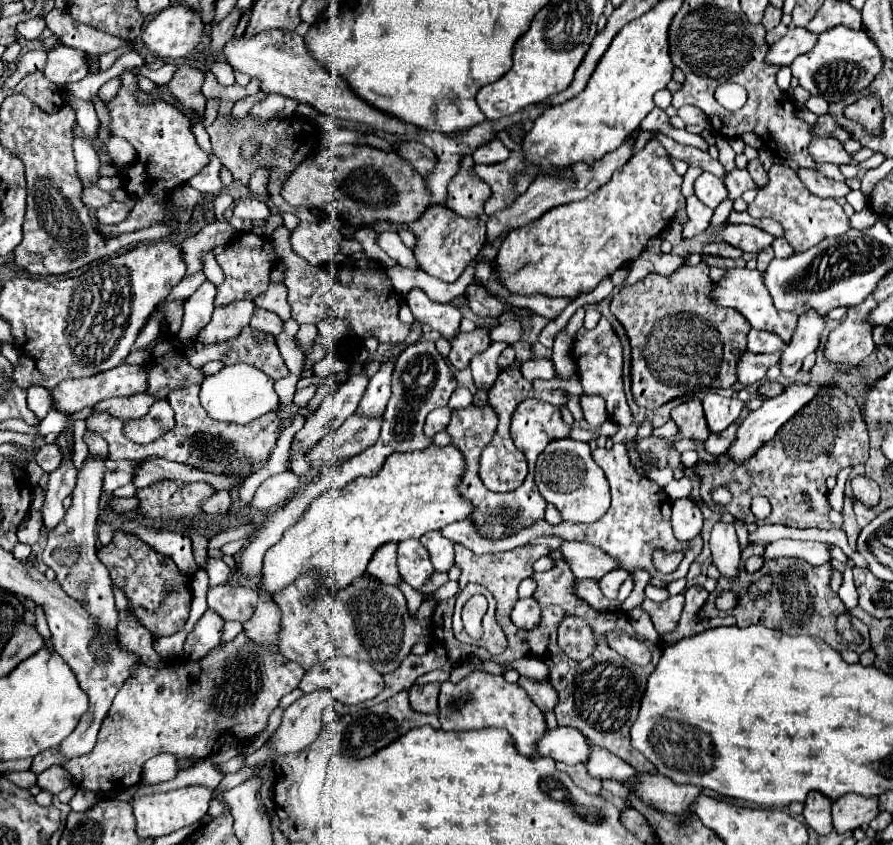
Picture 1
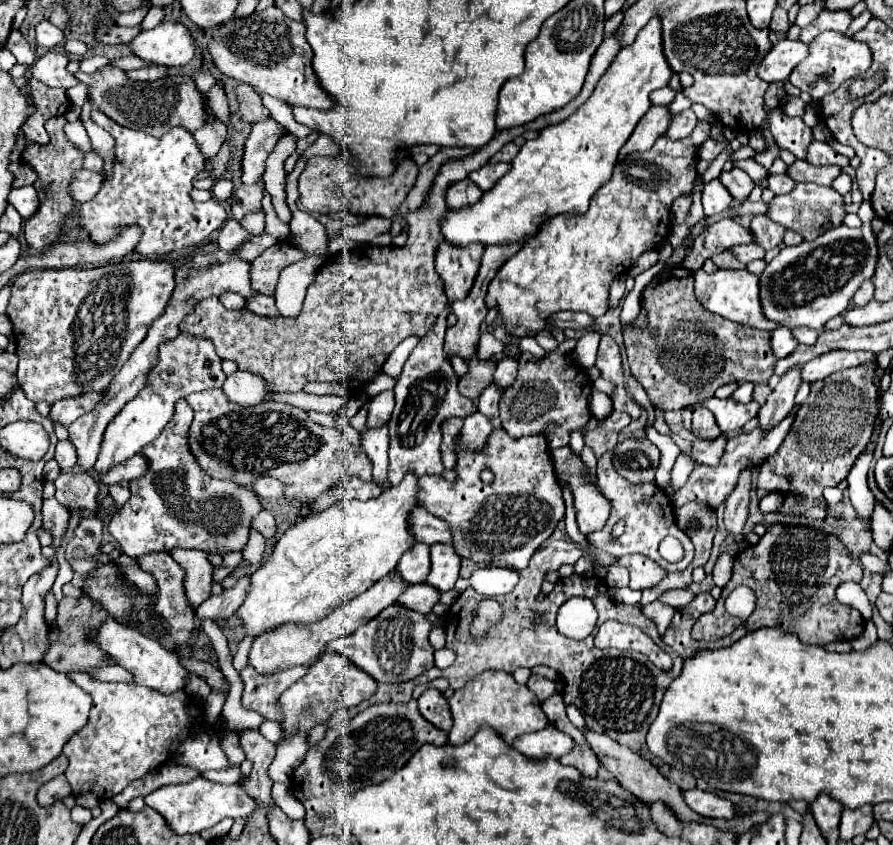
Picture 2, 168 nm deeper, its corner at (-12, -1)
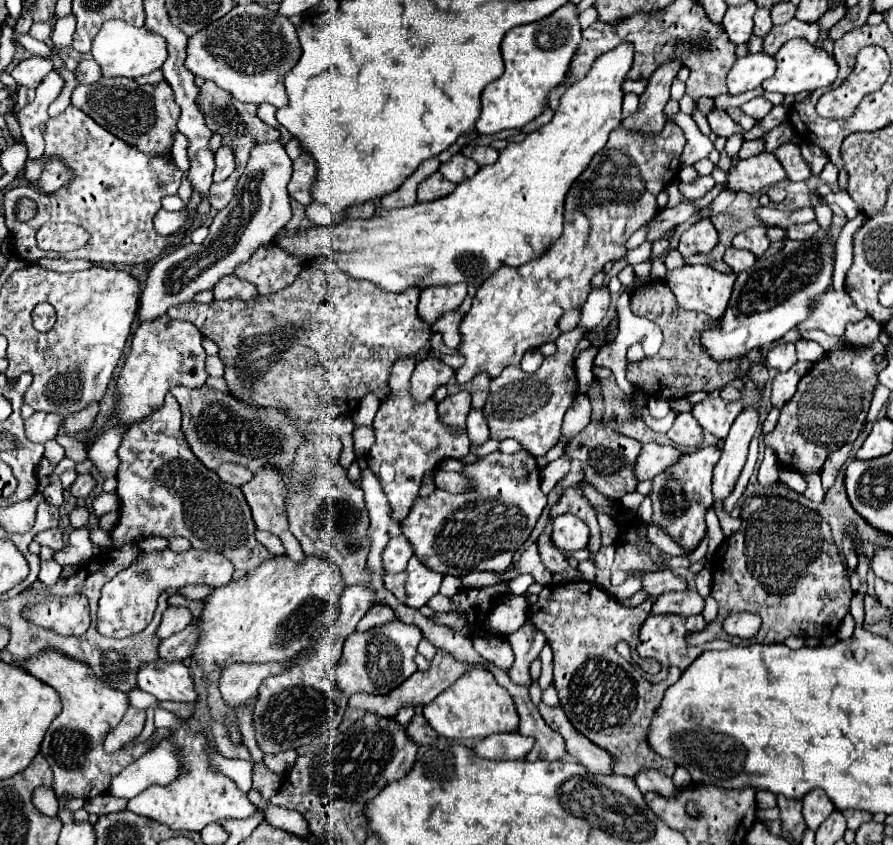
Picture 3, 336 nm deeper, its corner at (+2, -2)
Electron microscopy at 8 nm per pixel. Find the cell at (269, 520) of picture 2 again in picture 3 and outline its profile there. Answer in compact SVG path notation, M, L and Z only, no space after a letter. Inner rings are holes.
M256 532L256 538L272 552L272 554L286 554L286 550L284 550L284 546L282 546L282 542L280 542L280 538L276 536L276 534L272 534L272 532Z

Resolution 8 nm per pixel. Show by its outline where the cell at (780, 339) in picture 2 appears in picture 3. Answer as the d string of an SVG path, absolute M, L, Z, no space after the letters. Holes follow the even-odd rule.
M780 344L780 346L776 346L772 352L768 352L768 356L766 356L766 360L768 360L768 364L774 368L774 370L778 370L778 372L786 372L788 368L792 368L798 360L796 360L796 348L794 348L794 344Z

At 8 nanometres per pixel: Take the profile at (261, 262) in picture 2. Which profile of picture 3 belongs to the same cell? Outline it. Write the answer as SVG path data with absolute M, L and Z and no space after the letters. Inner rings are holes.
M266 244L260 246L248 258L248 262L240 264L240 268L236 268L234 274L242 280L252 282L258 288L258 294L270 294L292 284L292 280L302 268L302 262L304 260L290 256L278 246Z

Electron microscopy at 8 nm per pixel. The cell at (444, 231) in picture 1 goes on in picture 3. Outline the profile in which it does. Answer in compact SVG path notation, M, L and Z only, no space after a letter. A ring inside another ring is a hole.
M444 284L444 286L434 286L434 288L424 288L420 294L418 316L428 326L432 326L442 314L458 310L464 298L466 298L464 284Z

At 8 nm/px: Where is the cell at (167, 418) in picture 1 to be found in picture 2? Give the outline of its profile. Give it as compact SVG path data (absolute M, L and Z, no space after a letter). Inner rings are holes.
M180 399L176 403L174 419L164 427L162 435L144 447L144 457L150 459L150 471L130 481L132 497L110 519L110 533L130 557L140 557L154 551L170 549L204 549L208 553L242 551L250 519L262 509L252 489L240 487L232 481L220 481L206 475L194 461L188 449L188 429L194 411Z

